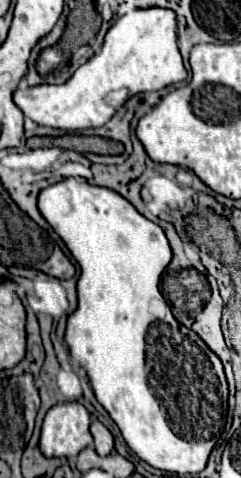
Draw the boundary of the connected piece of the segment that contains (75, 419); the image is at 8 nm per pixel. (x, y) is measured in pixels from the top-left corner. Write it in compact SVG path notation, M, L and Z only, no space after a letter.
M81 403L53 405L43 421L39 449L45 457L77 457L93 443L89 413Z

